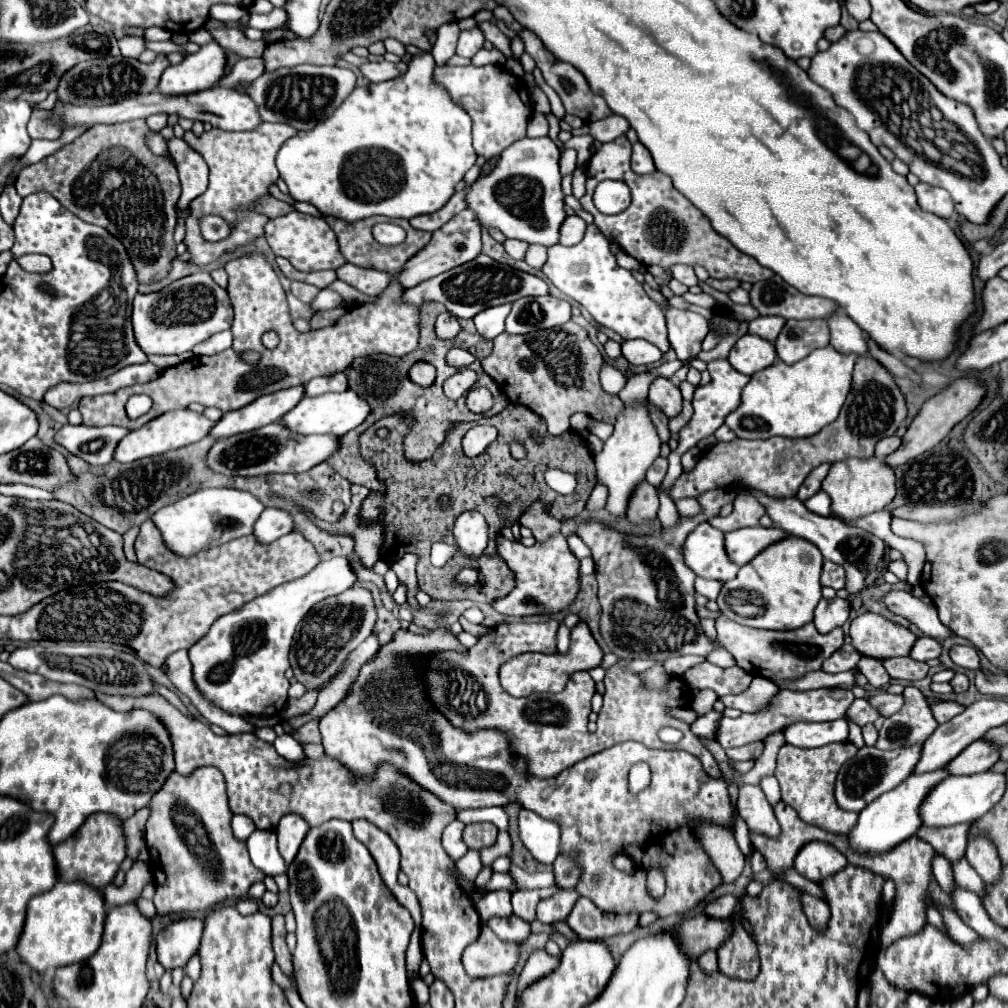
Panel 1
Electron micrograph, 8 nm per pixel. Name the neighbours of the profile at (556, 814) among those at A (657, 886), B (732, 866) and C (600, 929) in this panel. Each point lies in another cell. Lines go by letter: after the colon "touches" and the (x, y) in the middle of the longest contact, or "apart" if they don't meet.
A: touches (646, 883)
B: touches (703, 846)
C: touches (606, 911)

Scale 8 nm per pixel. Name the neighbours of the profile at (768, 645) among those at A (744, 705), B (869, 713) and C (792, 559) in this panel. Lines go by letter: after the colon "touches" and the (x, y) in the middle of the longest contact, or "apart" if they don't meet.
A: touches (764, 677)
B: apart
C: touches (763, 628)

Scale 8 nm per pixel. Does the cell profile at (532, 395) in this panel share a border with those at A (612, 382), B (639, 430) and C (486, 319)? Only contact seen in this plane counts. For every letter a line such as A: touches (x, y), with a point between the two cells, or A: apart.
A: touches (600, 383)
B: touches (618, 414)
C: touches (497, 334)

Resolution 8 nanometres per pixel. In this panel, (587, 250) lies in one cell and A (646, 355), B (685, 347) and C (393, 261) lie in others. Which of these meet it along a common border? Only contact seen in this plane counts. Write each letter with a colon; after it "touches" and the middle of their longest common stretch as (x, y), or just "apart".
A: touches (651, 343)
B: touches (666, 326)
C: apart

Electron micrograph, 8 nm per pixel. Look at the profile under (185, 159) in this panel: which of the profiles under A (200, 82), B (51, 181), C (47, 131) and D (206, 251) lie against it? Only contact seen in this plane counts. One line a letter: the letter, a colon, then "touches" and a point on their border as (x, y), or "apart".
A: apart
B: touches (180, 190)
C: apart
D: touches (204, 162)

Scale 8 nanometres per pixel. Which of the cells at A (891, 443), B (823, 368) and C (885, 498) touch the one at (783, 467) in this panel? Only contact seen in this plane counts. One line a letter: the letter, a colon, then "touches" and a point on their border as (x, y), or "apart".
A: touches (879, 440)
B: touches (820, 429)
C: touches (852, 456)

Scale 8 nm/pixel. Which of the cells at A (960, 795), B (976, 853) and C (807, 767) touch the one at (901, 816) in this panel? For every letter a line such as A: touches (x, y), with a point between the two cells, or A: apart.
A: touches (926, 799)
B: apart
C: touches (855, 824)

